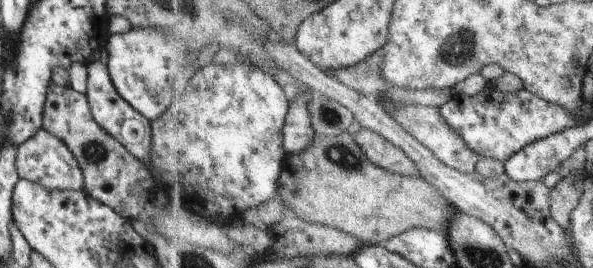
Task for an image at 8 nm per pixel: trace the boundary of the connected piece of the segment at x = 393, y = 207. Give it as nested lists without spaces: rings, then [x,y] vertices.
[[[317,133],[311,146],[305,148],[301,154],[286,156],[276,197],[283,202],[287,211],[307,223],[319,223],[337,228],[351,236],[357,236],[359,240],[366,241],[370,245],[384,245],[391,238],[400,236],[413,228],[430,229],[445,236],[449,234],[449,222],[455,216],[456,207],[448,198],[420,175],[404,177],[373,164],[365,156],[365,152],[357,144],[354,136],[348,133],[341,135]]]

